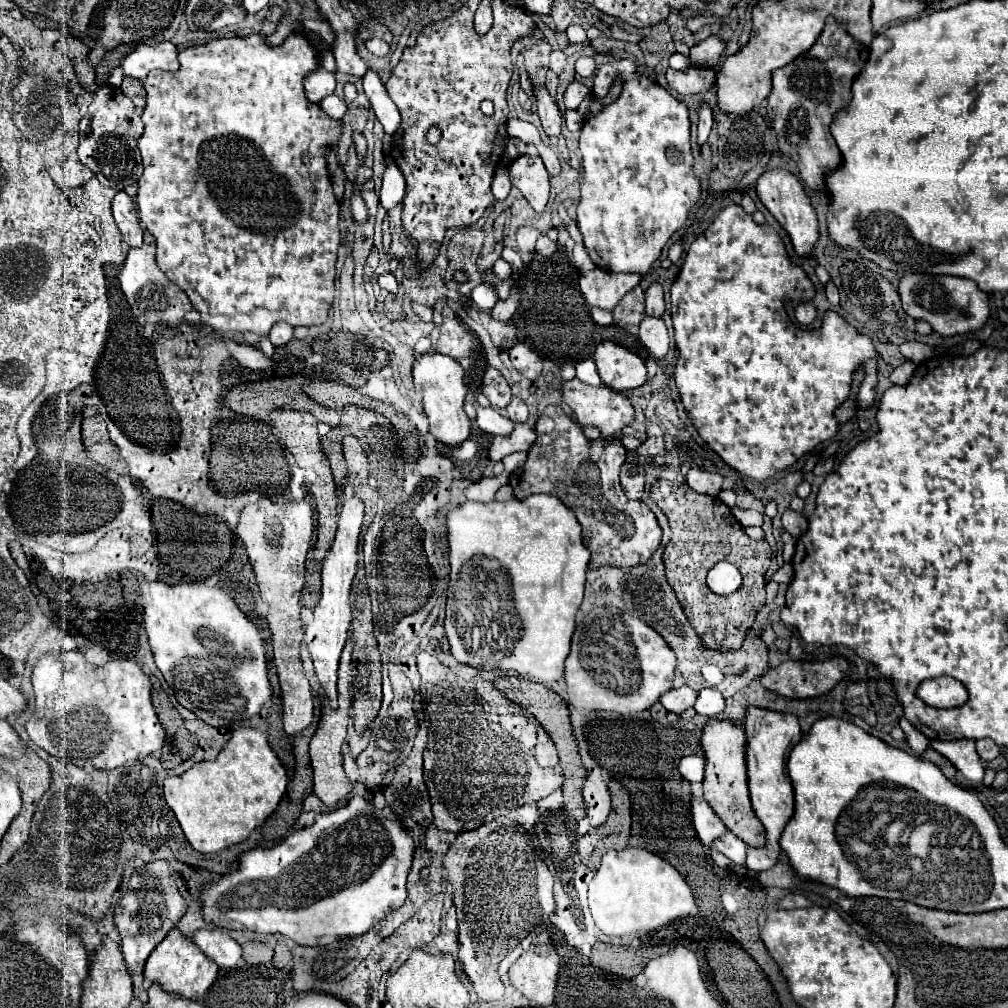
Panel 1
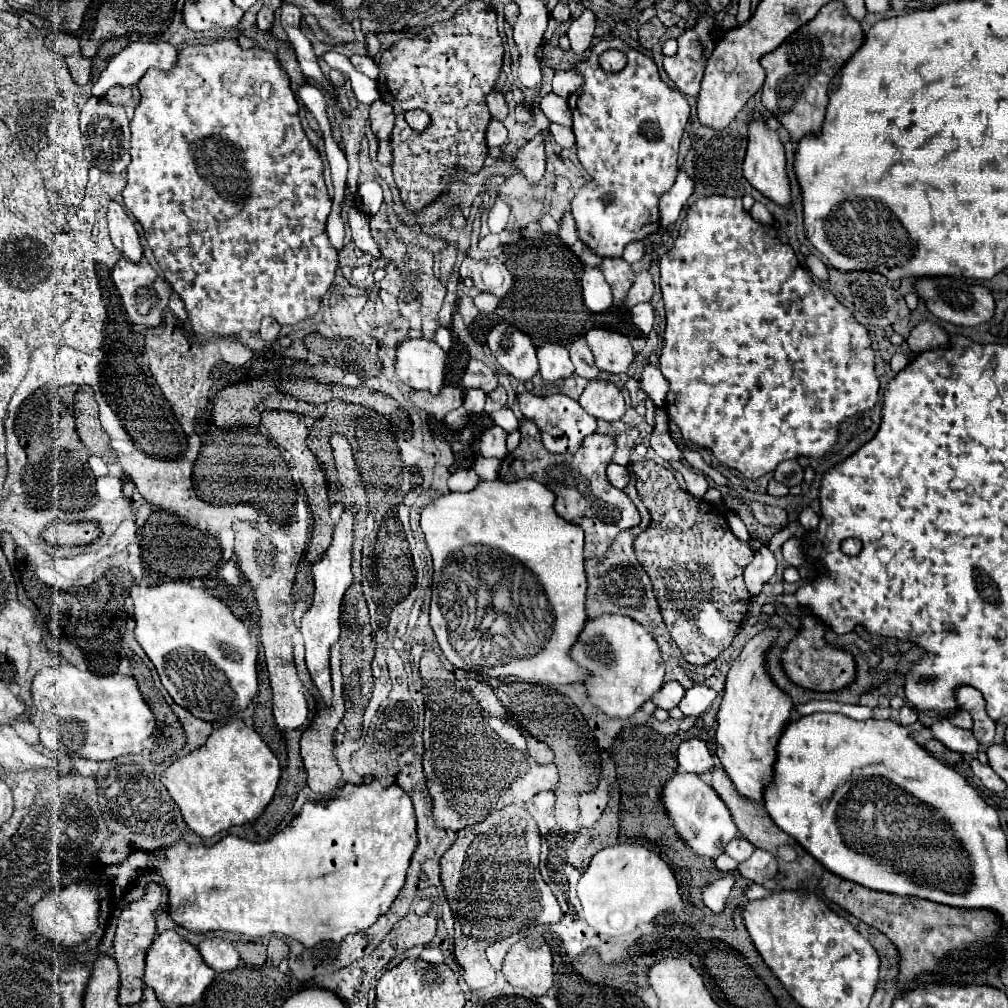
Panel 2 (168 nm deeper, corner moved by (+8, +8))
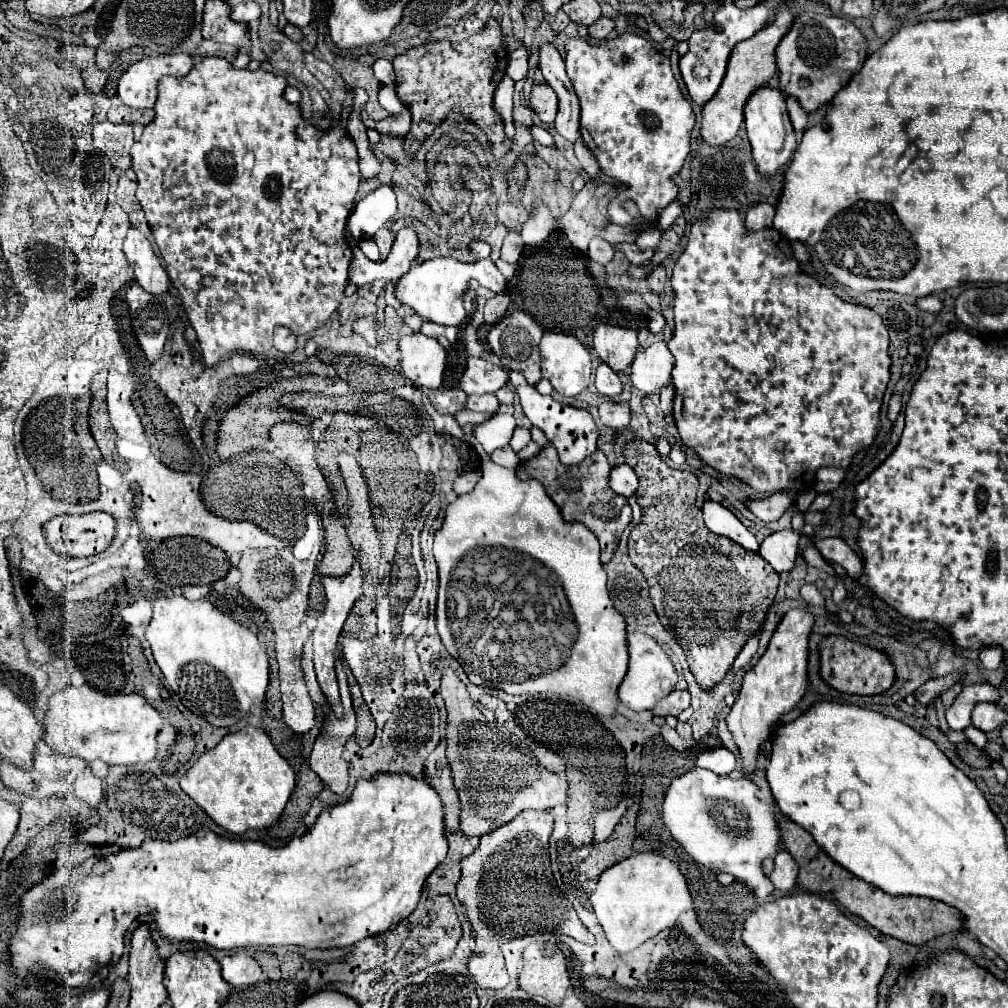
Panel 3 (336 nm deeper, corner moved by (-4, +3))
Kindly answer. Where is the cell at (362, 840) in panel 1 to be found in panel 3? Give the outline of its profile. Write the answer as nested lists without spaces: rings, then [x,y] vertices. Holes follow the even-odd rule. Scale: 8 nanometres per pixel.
[[[377,775],[369,781],[359,779],[349,801],[323,809],[321,815],[317,817],[315,825],[301,837],[295,837],[291,843],[285,847],[269,847],[263,845],[261,841],[231,841],[223,839],[211,831],[201,831],[197,835],[189,835],[181,841],[157,841],[149,839],[145,845],[137,849],[121,849],[117,855],[107,855],[101,859],[87,859],[83,865],[75,869],[59,869],[47,879],[43,879],[39,885],[29,889],[21,897],[21,925],[17,929],[17,937],[9,941],[11,957],[13,957],[13,967],[21,977],[33,973],[33,975],[45,975],[49,979],[65,981],[69,987],[85,987],[89,983],[89,977],[97,973],[103,965],[115,965],[123,953],[123,937],[125,931],[131,927],[131,923],[139,915],[153,913],[155,925],[159,933],[171,941],[199,941],[207,943],[215,949],[237,949],[237,947],[273,947],[273,945],[301,945],[307,949],[333,949],[333,947],[349,947],[355,945],[361,939],[385,933],[395,929],[405,917],[411,915],[411,911],[417,907],[417,901],[421,897],[421,889],[429,873],[445,859],[447,855],[447,841],[443,835],[443,805],[441,799],[437,797],[435,789],[425,781],[425,779],[413,779],[409,775]],[[73,973],[83,973],[87,977],[75,977],[69,979]]]

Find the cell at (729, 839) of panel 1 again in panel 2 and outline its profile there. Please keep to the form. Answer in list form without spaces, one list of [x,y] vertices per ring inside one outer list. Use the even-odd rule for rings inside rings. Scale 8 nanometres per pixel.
[[[737,838],[737,840],[733,840],[733,842],[727,844],[727,850],[725,850],[725,852],[727,852],[731,858],[735,858],[737,862],[743,862],[743,860],[747,860],[747,858],[753,854],[753,850],[755,850],[755,846],[753,846],[749,840]]]

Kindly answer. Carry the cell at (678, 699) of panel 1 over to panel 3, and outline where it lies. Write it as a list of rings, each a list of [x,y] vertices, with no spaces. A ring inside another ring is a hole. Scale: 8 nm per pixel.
[[[675,689],[671,691],[667,697],[663,697],[655,709],[653,709],[653,715],[679,715],[681,711],[685,711],[691,703],[691,695],[687,689]]]

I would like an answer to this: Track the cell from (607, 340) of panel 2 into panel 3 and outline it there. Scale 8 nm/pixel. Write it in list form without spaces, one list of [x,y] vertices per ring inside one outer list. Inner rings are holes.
[[[599,325],[593,335],[593,349],[617,373],[625,371],[639,349],[637,333],[615,325]]]

